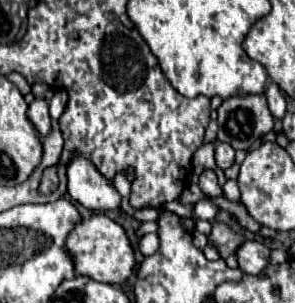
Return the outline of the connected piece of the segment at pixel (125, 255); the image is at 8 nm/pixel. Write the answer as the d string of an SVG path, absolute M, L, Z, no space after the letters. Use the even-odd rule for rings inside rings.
M95 213L89 219L83 219L73 227L73 231L65 239L65 251L71 255L75 271L79 275L87 275L101 283L121 285L135 267L135 255L129 245L129 239L121 225L111 221L103 213Z

